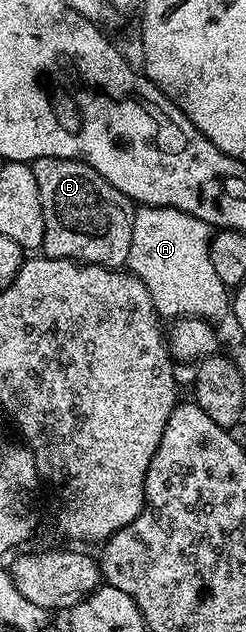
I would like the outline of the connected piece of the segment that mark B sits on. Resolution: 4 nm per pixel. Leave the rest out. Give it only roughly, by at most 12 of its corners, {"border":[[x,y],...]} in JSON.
{"border":[[81,160],[31,167],[40,251],[124,269],[134,201]]}

